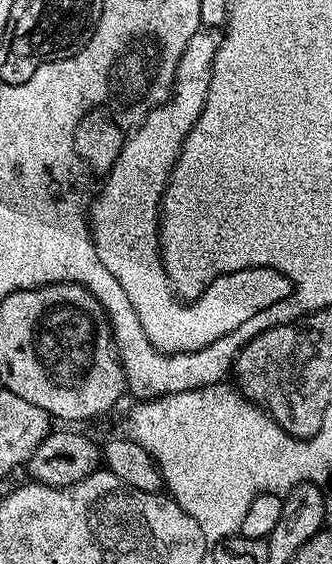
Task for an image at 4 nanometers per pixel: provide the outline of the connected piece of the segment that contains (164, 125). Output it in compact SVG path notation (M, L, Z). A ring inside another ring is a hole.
M200 29L193 33L193 37L187 39L185 49L181 53L178 65L175 68L175 85L171 98L167 99L159 107L155 107L136 126L138 127L123 142L117 161L111 172L107 174L99 196L95 204L89 207L89 222L91 224L91 236L97 249L97 257L101 257L101 265L121 281L129 301L133 301L133 309L137 309L137 317L141 321L141 329L145 329L145 337L159 351L166 351L168 355L185 353L186 351L200 351L213 341L233 333L237 325L245 325L249 317L269 309L277 301L286 299L293 288L291 282L272 267L250 267L234 271L228 275L217 277L200 293L197 298L184 301L175 293L170 279L167 278L167 270L163 268L163 257L161 254L161 204L163 201L163 190L171 178L171 171L175 168L176 158L182 151L184 138L191 131L197 121L197 117L203 112L207 101L211 70L219 48L218 36L210 30Z

